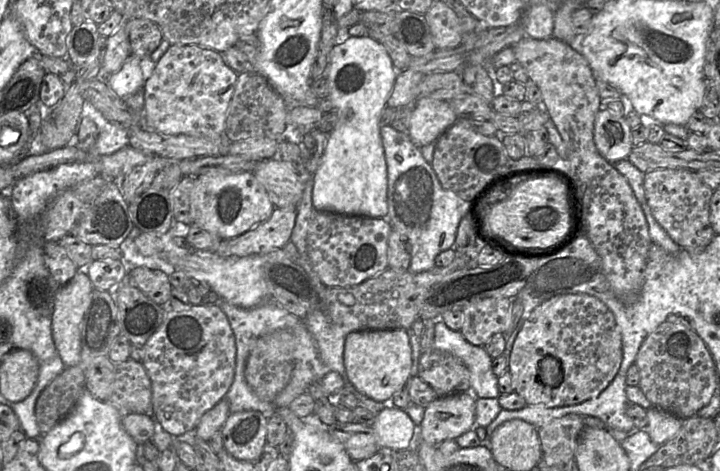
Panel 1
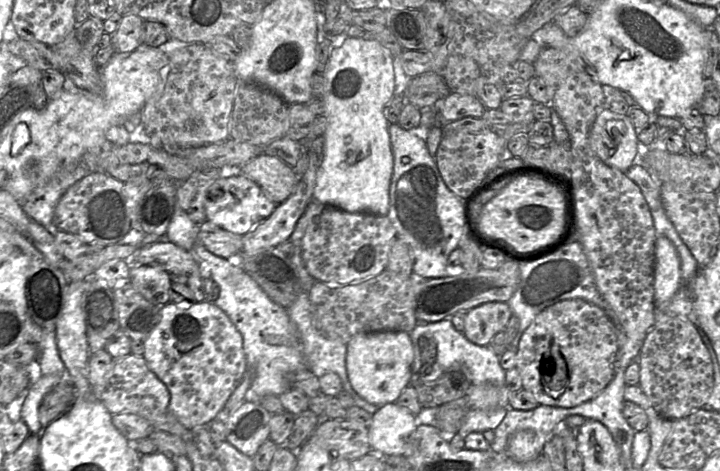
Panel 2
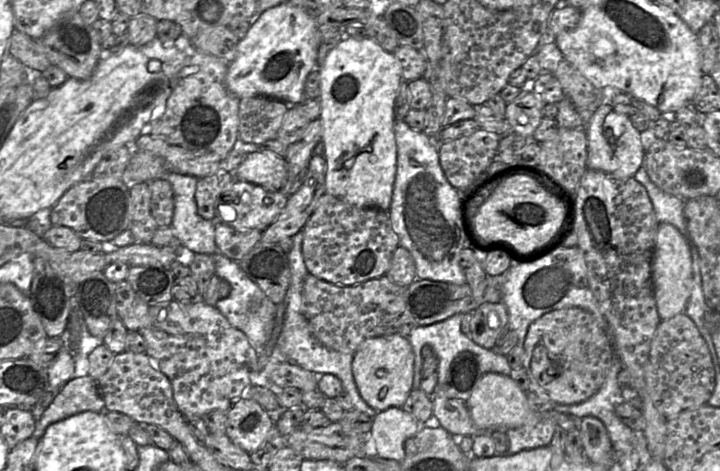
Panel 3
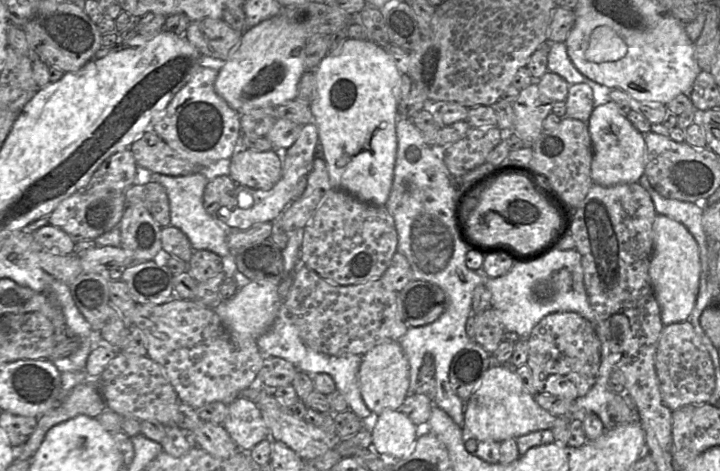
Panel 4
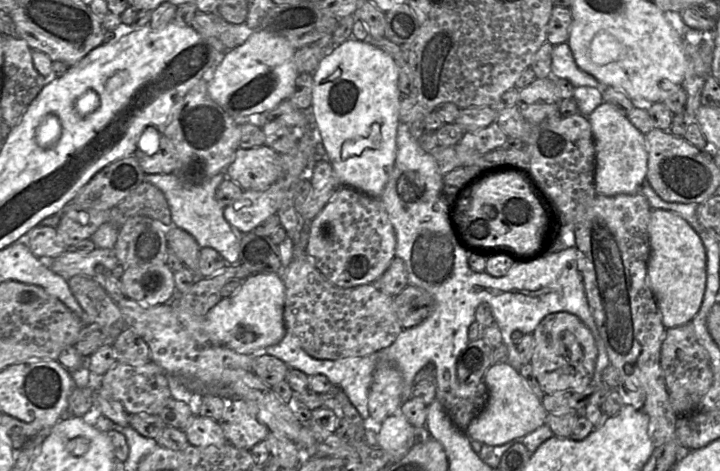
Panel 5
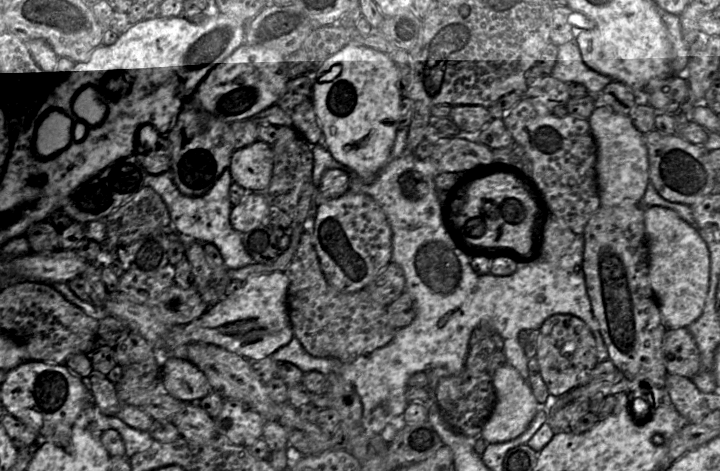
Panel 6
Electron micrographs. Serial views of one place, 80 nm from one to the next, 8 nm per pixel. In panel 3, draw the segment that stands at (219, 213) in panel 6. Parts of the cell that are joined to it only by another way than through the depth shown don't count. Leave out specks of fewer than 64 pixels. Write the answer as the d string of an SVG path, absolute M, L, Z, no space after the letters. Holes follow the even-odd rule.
M172 171L164 173L161 178L167 180L173 189L174 214L170 227L172 228L174 235L179 239L182 249L185 250L188 255L199 253L214 255L217 253L218 249L215 243L215 223L213 220L202 218L197 211L195 191L198 178Z

